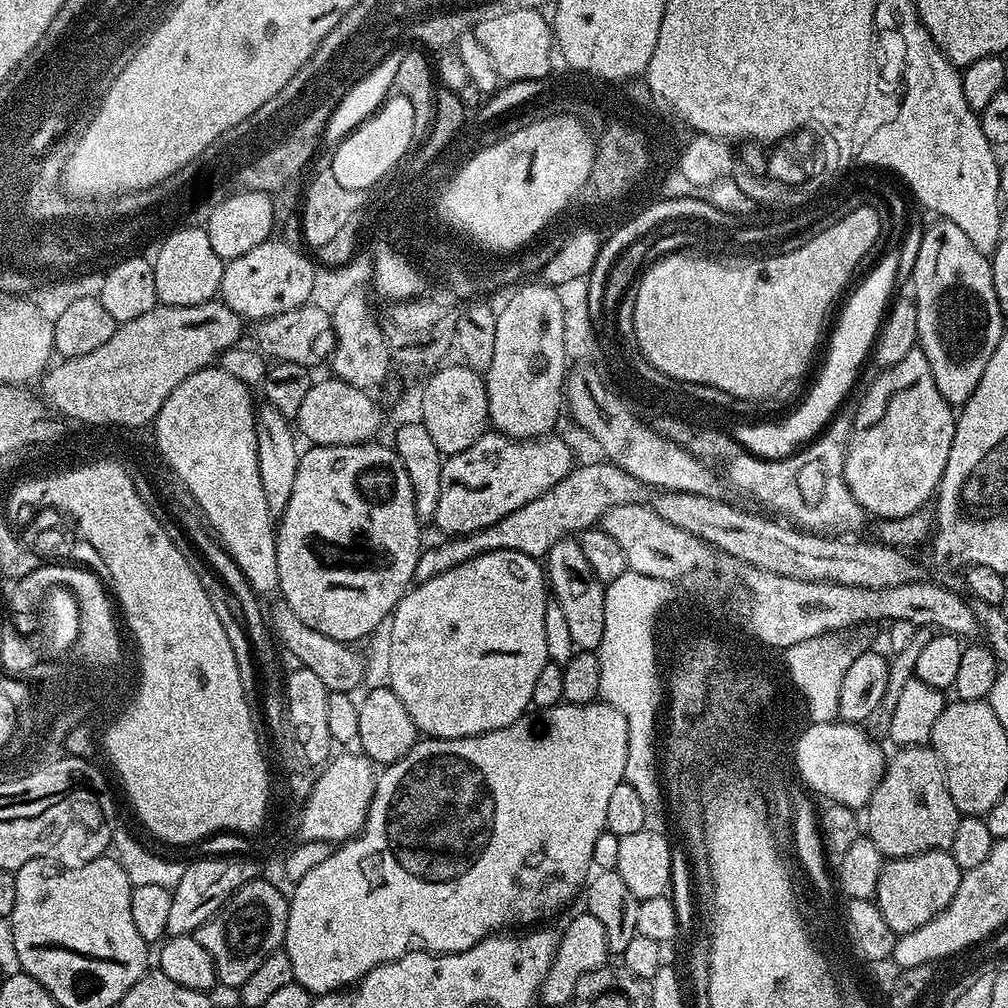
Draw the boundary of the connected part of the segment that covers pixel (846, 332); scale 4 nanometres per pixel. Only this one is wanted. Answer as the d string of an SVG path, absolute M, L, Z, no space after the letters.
M889 250L872 267L872 271L863 277L864 281L856 288L856 293L848 300L848 305L844 308L844 313L840 316L840 321L836 324L836 329L832 332L832 345L828 348L828 357L824 360L824 369L820 372L820 377L816 380L816 385L807 389L807 396L801 405L796 406L797 414L787 423L778 424L776 427L766 427L757 430L748 430L738 438L741 449L745 453L760 456L764 460L785 460L801 446L807 445L816 439L824 431L826 425L837 415L840 403L848 396L848 391L852 388L852 383L856 380L856 375L860 372L860 367L864 364L864 359L869 359L876 343L876 334L880 330L880 325L886 315L890 299L888 295L892 292L892 283L896 280L896 271L900 268L900 256L896 250Z

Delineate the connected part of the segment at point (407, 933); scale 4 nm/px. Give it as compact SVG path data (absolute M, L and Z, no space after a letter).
M561 702L554 708L545 708L539 714L525 714L516 720L510 726L499 728L493 732L483 732L480 736L467 736L466 738L458 738L457 740L437 740L435 738L421 739L407 754L398 762L387 765L376 777L376 793L372 795L370 802L370 810L366 814L366 822L364 823L364 831L353 836L352 839L343 841L335 850L329 854L322 862L318 862L318 866L314 866L314 870L310 870L301 880L295 881L293 892L290 892L288 902L288 921L286 922L286 934L284 935L284 943L282 945L283 952L290 958L290 966L294 966L294 981L301 984L307 992L312 993L313 997L325 996L328 992L339 992L347 989L349 986L362 979L370 970L374 970L380 964L389 964L392 960L397 960L403 956L405 952L413 947L412 940L421 940L423 947L433 954L447 954L449 952L465 952L470 950L470 946L474 946L478 942L482 942L487 936L503 933L505 930L512 930L515 924L524 924L520 926L532 926L543 916L548 916L551 912L559 910L563 904L568 904L576 896L576 891L585 887L586 881L589 879L590 873L593 871L592 855L594 854L594 841L597 840L598 834L602 834L606 829L606 805L610 798L610 793L614 791L614 786L621 784L626 770L626 746L628 745L628 727L626 726L626 718L622 718L622 714L614 706L603 702L593 702L591 704L569 704Z

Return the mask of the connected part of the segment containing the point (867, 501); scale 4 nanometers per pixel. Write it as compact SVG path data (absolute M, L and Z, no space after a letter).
M913 350L906 354L906 358L902 358L902 362L883 369L879 375L865 390L852 416L844 477L846 486L850 486L850 494L854 494L869 517L893 520L921 511L924 503L927 500L929 503L935 497L950 458L950 446L954 446L957 413L953 405L948 404L942 394L938 394L938 386L934 386L934 374L930 374L930 362L926 362L926 354L922 351Z

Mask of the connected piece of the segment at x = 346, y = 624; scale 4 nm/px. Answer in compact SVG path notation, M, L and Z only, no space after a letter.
M369 442L366 444L351 444L350 446L322 446L321 444L309 447L307 450L301 451L300 461L298 462L298 474L294 474L294 491L290 493L290 502L286 502L286 510L278 518L278 527L276 528L276 557L278 558L278 578L280 579L280 586L278 589L283 603L290 606L290 610L294 610L294 614L298 614L298 618L302 618L302 622L306 622L306 626L310 626L310 630L318 630L318 634L326 634L326 638L334 638L340 640L344 644L351 645L352 640L360 640L363 636L368 636L380 623L383 625L385 621L391 617L393 610L398 606L400 599L405 596L409 588L414 584L414 566L418 566L418 558L422 551L422 543L420 544L420 528L422 522L418 518L418 514L414 510L414 492L410 490L410 477L406 474L406 466L402 466L402 462L398 458L395 447L388 448L381 442Z

